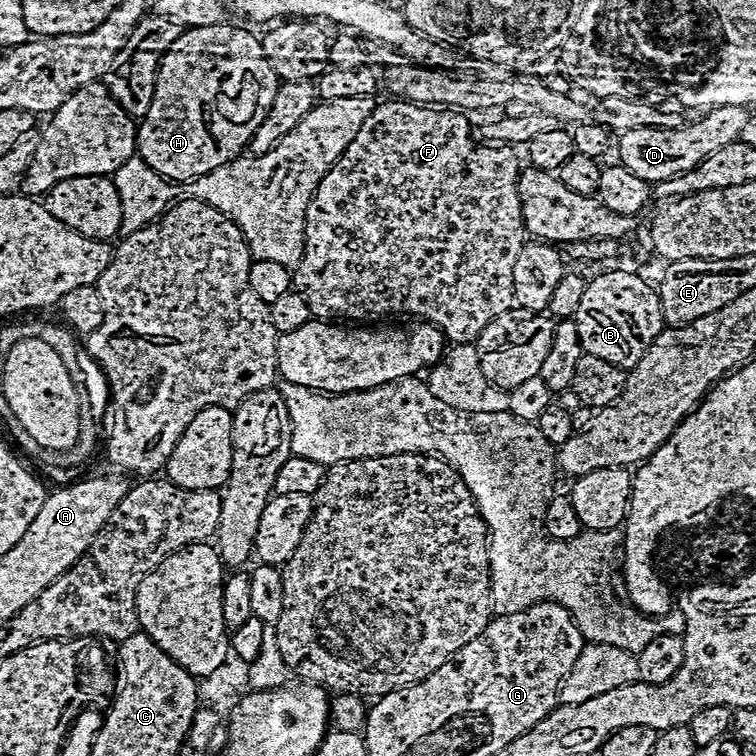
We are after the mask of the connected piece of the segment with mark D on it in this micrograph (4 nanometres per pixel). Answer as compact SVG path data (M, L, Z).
M742 104L718 106L709 108L697 118L693 124L677 126L674 128L651 128L642 126L638 130L626 130L619 133L620 156L619 159L630 170L643 180L659 182L669 180L672 176L698 166L714 150L722 146L730 146L734 141L743 137L746 122L750 115L749 109Z

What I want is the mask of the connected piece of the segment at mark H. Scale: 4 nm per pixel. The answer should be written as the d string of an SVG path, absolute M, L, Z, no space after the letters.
M231 22L181 31L160 60L150 110L138 124L138 154L146 166L166 180L191 182L237 159L251 145L254 130L258 130L262 118L266 118L278 87L278 78L270 62L266 62L260 41L259 35L235 28Z

